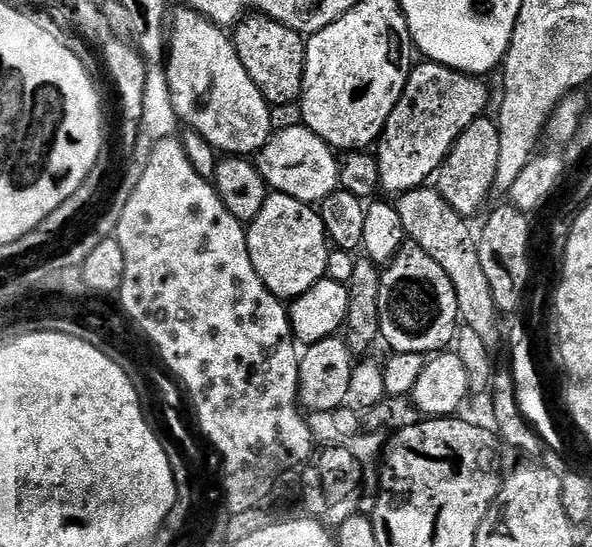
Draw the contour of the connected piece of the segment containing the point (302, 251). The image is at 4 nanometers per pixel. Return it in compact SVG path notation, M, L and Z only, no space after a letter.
M274 192L268 193L265 208L246 227L247 247L253 260L257 276L281 300L294 300L313 284L317 284L327 273L329 239L319 211L314 205L293 200Z

